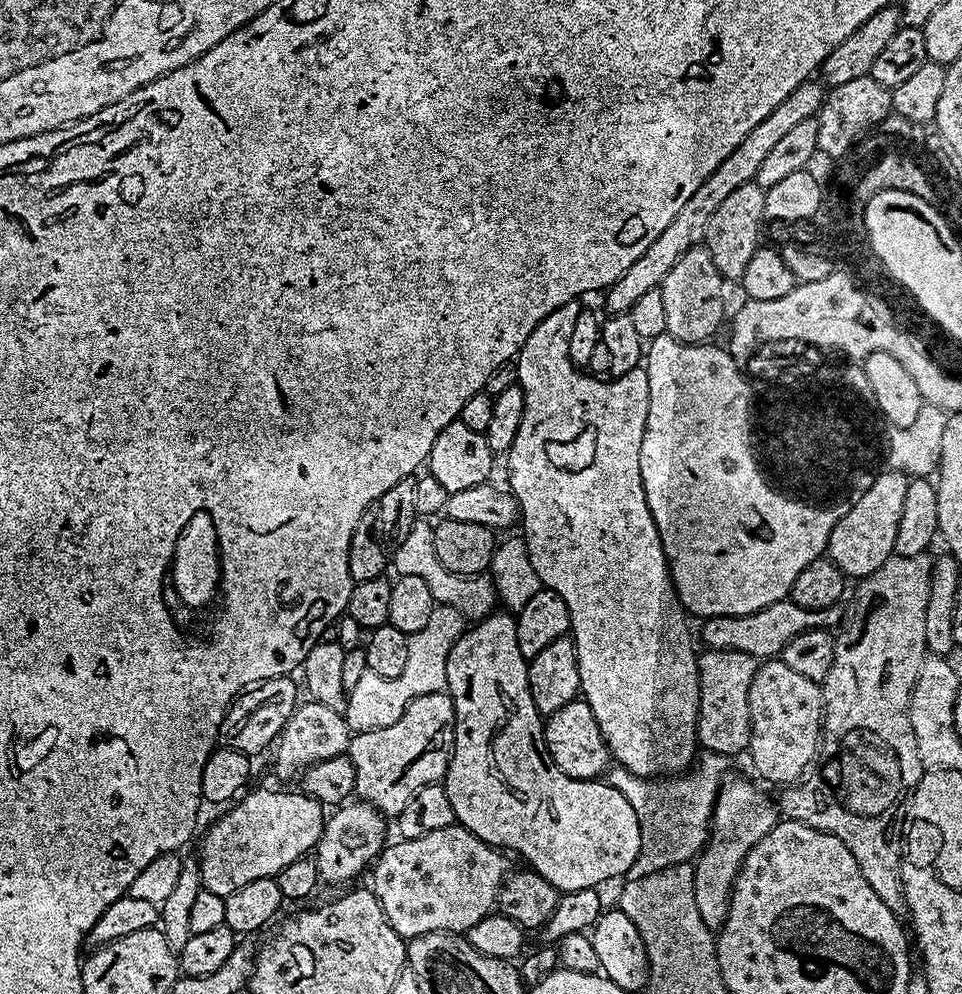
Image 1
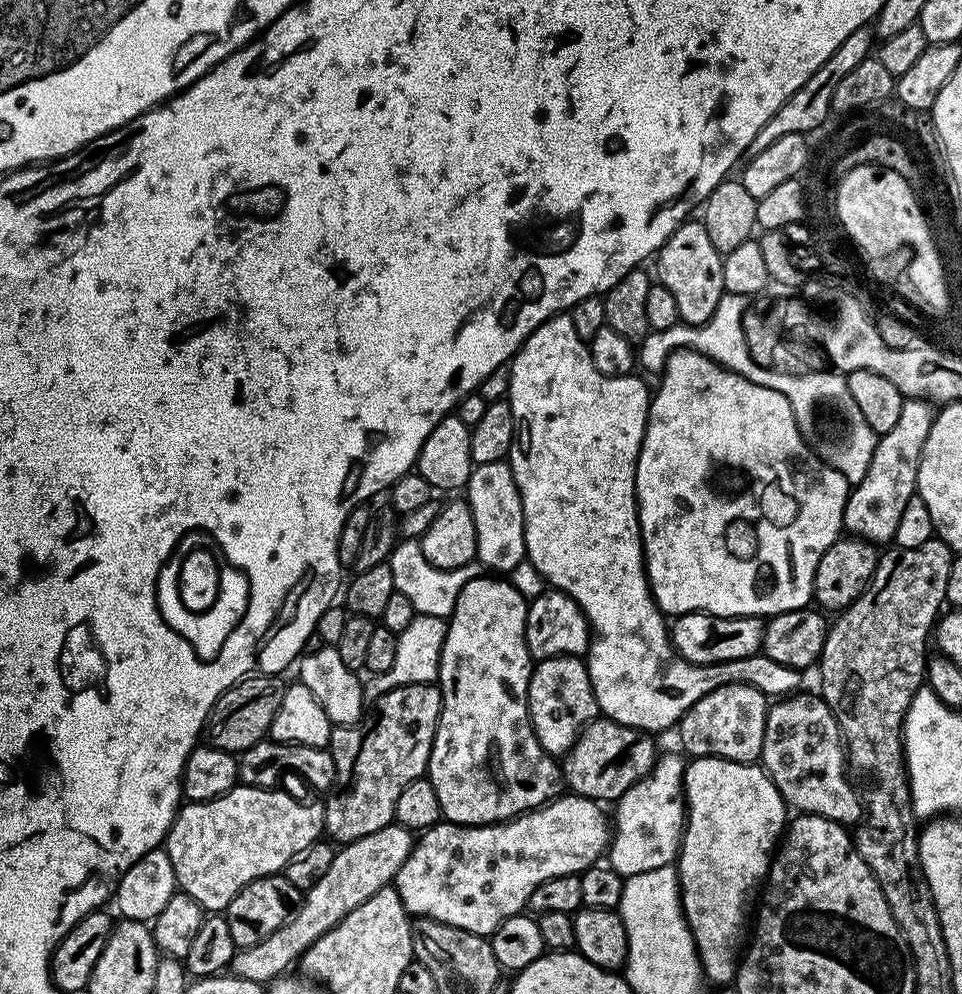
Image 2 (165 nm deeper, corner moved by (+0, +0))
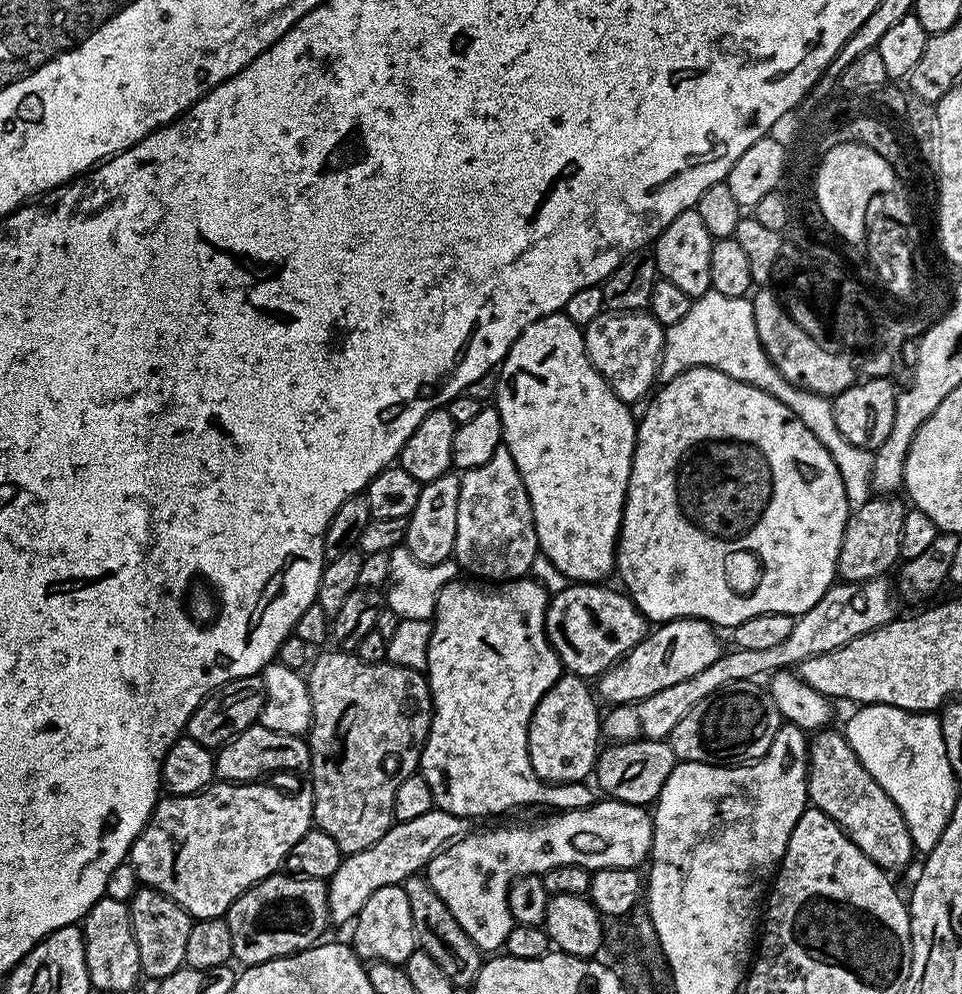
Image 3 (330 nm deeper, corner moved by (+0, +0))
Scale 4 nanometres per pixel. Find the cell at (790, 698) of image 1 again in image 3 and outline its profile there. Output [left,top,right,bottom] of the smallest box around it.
[808,730,914,868]

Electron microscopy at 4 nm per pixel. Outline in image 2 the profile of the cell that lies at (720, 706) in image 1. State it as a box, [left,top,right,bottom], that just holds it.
[678,684,769,764]

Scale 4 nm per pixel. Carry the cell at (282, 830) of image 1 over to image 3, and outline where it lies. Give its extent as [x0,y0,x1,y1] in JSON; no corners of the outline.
[130,782,313,920]

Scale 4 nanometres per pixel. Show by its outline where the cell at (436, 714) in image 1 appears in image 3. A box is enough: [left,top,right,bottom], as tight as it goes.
[306,650,432,854]

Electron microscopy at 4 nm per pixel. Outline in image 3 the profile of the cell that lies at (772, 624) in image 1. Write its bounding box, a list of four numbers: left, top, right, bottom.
[599,620,722,706]

